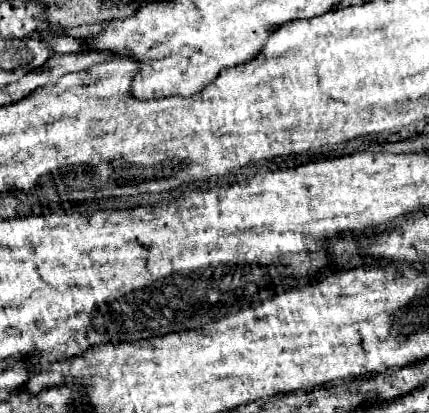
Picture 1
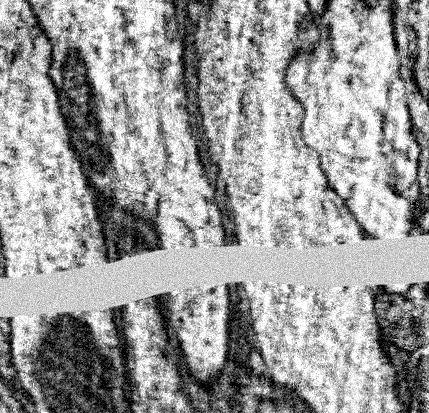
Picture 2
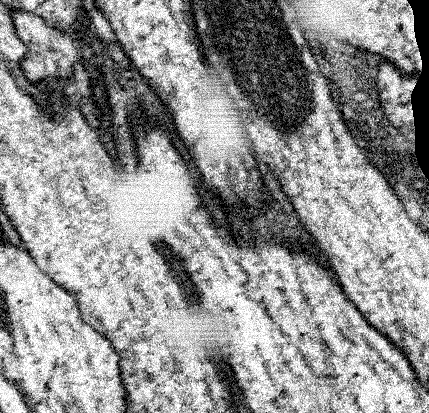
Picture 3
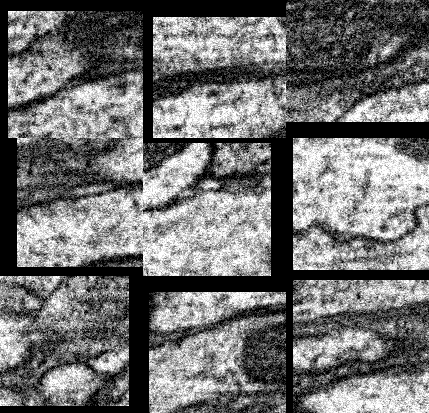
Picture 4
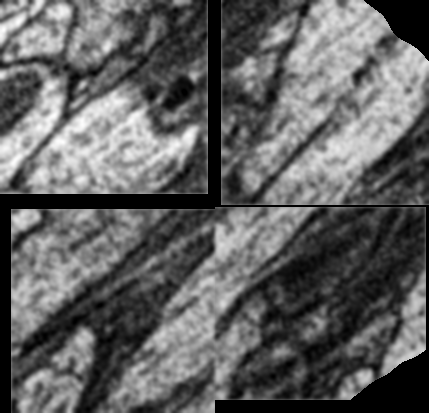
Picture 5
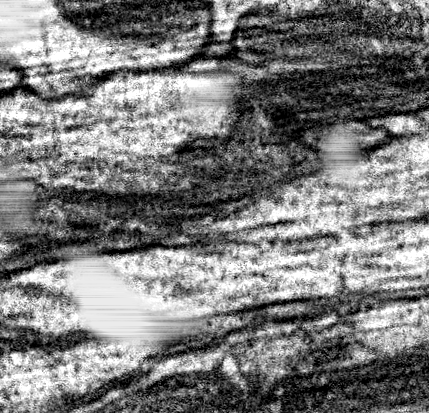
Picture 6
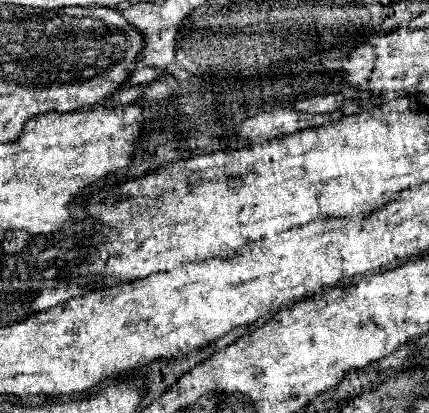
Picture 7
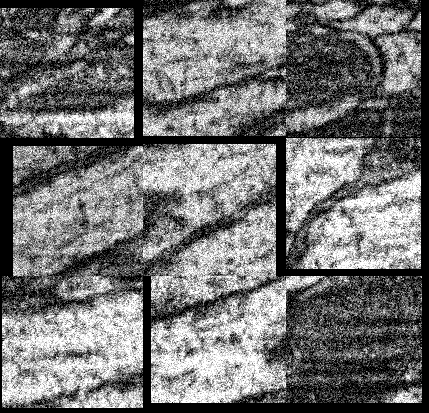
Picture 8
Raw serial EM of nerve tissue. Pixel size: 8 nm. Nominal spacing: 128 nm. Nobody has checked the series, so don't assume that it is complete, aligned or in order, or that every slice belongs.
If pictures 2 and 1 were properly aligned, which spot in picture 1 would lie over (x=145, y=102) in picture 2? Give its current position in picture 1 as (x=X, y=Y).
(x=143, y=245)

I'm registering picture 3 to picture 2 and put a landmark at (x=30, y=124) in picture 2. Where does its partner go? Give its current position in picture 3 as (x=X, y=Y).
(x=345, y=217)

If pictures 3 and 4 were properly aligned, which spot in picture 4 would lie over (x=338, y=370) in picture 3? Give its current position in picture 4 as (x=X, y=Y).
(x=35, y=45)

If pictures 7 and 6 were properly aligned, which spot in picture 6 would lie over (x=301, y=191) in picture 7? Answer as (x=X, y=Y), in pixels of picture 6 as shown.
(x=314, y=201)

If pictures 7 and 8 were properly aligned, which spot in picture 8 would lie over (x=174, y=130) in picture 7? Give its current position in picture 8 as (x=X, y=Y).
(x=17, y=283)

